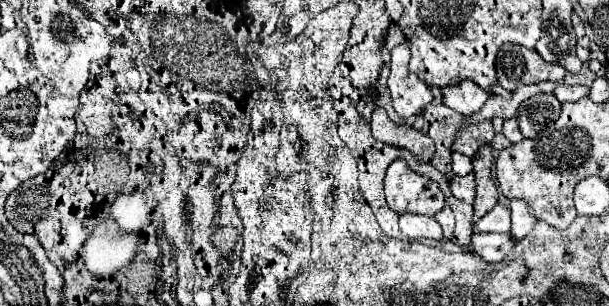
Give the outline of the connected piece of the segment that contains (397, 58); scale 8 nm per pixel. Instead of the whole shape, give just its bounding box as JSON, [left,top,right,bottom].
[388,45,434,119]

